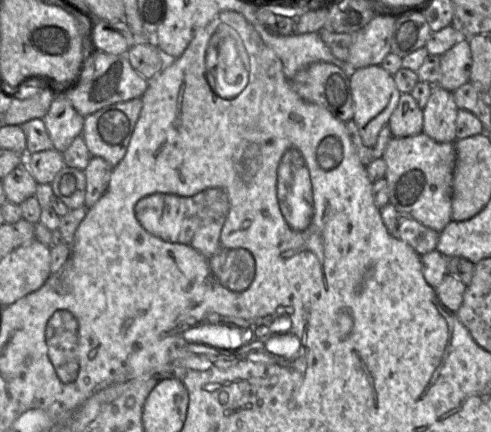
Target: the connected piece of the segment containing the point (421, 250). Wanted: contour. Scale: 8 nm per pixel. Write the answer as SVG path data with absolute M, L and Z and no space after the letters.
M389 202L380 209L380 215L388 233L410 245L420 256L436 249L439 232L423 226Z

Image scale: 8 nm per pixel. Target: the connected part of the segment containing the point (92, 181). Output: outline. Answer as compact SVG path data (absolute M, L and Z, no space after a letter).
M91 156L85 168L86 196L84 206L91 208L105 193L113 171L113 166L99 156Z

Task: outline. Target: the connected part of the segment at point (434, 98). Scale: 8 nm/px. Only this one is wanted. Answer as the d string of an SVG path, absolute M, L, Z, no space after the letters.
M432 85L432 93L423 110L422 133L436 142L454 143L458 107L453 93Z

